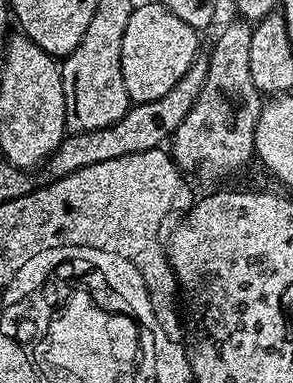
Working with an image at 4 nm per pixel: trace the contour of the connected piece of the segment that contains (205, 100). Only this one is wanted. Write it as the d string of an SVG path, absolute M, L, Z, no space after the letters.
M234 17L217 37L211 53L208 53L208 75L196 103L184 117L184 122L174 132L170 141L170 154L181 172L204 181L218 181L230 176L253 158L255 127L264 104L262 94L252 80L249 70L249 48L252 45L253 24L245 18Z

